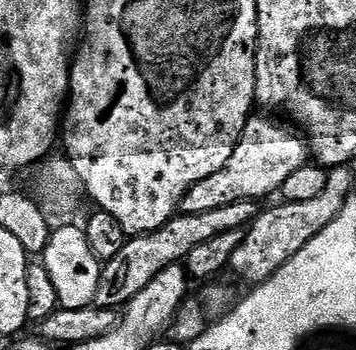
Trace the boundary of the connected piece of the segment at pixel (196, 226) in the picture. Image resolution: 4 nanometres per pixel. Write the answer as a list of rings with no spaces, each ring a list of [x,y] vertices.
[[[245,199],[232,205],[224,205],[220,209],[208,209],[208,213],[179,213],[152,233],[127,238],[124,249],[120,249],[120,253],[116,253],[112,261],[102,264],[100,285],[96,285],[93,306],[125,308],[126,304],[132,301],[132,297],[136,297],[136,293],[140,293],[140,289],[144,289],[144,285],[148,285],[148,281],[156,277],[156,273],[181,264],[188,257],[188,253],[196,249],[196,245],[208,241],[211,237],[220,237],[220,233],[249,228],[259,213],[259,204],[253,199]]]

